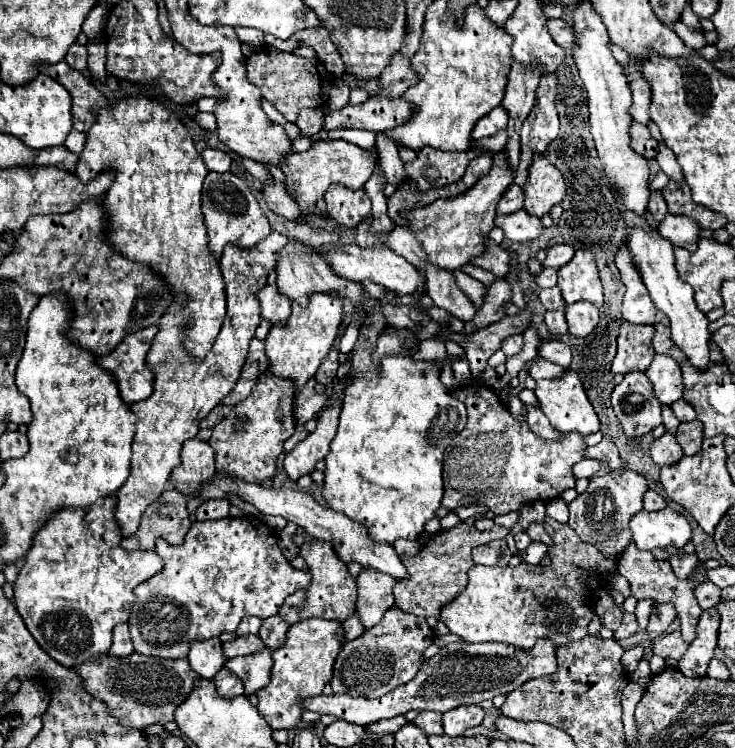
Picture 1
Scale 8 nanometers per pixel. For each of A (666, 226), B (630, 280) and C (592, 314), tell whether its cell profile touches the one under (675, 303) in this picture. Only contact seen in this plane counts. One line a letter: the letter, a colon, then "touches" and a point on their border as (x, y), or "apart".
A: touches (665, 238)
B: touches (644, 284)
C: apart

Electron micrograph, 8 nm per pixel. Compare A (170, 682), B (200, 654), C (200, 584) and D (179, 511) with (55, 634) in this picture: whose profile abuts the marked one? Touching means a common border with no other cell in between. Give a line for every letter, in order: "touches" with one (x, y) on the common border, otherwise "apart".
A: touches (92, 657)
B: apart
C: touches (144, 581)
D: touches (132, 550)

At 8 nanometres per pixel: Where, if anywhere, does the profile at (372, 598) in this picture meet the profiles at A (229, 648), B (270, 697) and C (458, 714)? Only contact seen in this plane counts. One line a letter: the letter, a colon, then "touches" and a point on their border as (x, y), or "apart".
A: apart
B: apart
C: apart

